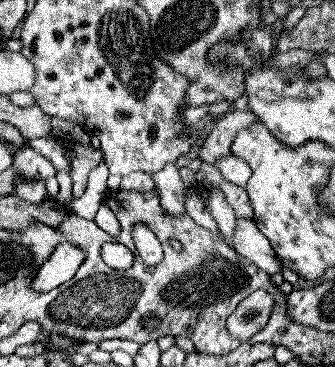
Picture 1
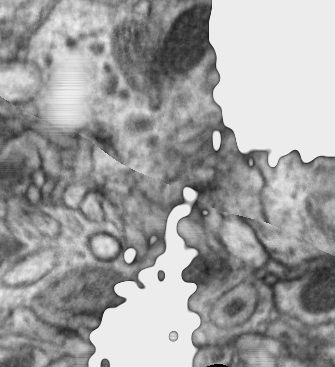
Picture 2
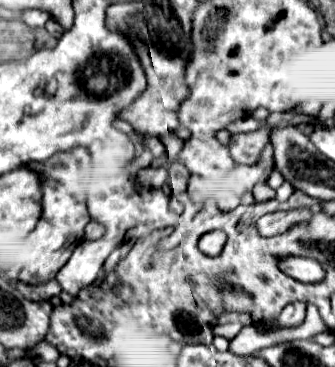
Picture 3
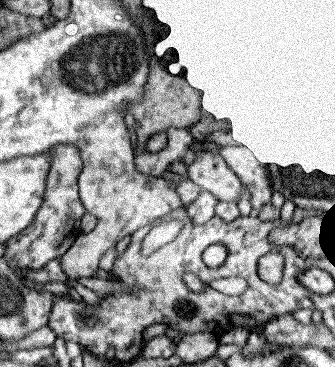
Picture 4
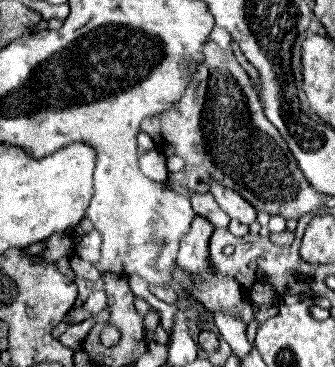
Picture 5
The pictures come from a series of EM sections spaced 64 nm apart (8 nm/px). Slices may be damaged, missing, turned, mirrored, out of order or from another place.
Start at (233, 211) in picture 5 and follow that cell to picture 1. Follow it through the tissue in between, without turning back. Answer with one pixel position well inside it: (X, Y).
(69, 34)

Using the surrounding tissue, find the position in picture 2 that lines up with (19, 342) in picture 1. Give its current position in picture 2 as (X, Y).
(5, 333)

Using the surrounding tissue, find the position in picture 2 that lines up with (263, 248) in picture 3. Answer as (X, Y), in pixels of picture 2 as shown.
(54, 251)

